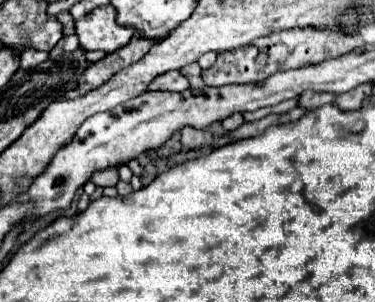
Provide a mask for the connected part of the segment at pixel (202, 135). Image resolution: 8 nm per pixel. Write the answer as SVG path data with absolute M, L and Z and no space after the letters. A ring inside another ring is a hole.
M183 128L181 130L181 144L187 150L201 148L203 144L211 144L213 134L209 130L195 130L195 128Z

